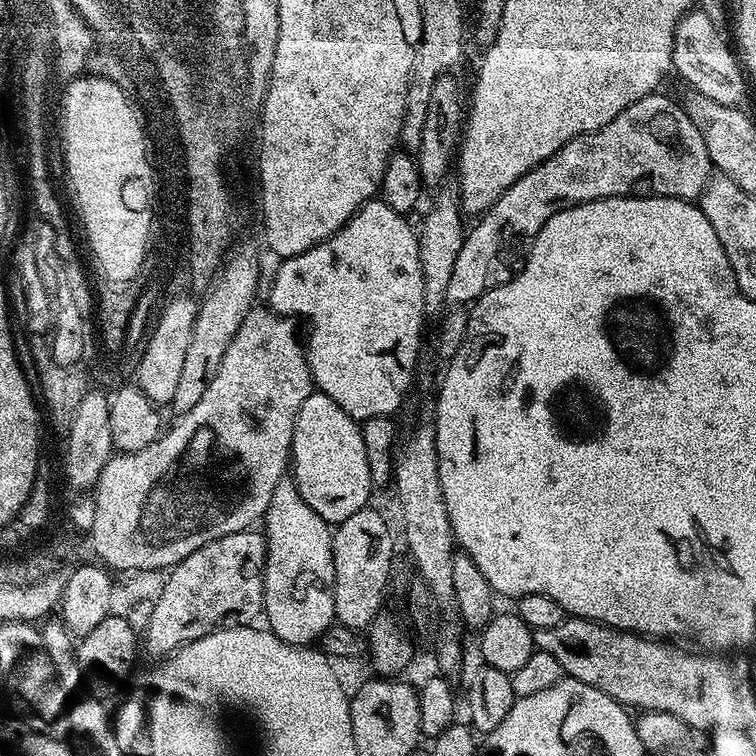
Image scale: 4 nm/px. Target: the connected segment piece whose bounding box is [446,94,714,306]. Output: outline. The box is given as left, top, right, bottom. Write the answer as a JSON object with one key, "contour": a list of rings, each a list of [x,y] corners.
{"contour":[[[653,94],[646,98],[638,98],[618,118],[606,122],[593,132],[582,134],[562,150],[550,154],[546,162],[534,166],[510,190],[506,190],[488,207],[487,212],[479,217],[476,225],[467,229],[462,250],[458,250],[458,258],[454,258],[454,270],[450,273],[450,282],[446,285],[446,301],[452,306],[468,306],[480,299],[489,287],[488,270],[492,266],[496,255],[499,254],[507,240],[514,236],[528,236],[535,238],[542,230],[542,226],[554,214],[564,208],[572,208],[576,204],[585,204],[591,200],[601,200],[611,196],[673,196],[679,200],[689,202],[699,201],[704,195],[714,176],[712,159],[706,150],[706,142],[694,126],[694,122],[685,114],[683,107],[676,104],[668,96]]]}

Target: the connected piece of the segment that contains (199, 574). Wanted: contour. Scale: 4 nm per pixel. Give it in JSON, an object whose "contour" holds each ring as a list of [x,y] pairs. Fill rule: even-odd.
{"contour":[[[245,530],[219,536],[206,542],[194,554],[173,564],[167,573],[168,581],[159,585],[155,599],[151,601],[152,613],[148,625],[142,630],[142,648],[155,658],[163,658],[176,651],[182,644],[189,644],[206,634],[225,626],[248,626],[255,616],[264,611],[264,563],[268,557],[268,541],[263,531]]]}

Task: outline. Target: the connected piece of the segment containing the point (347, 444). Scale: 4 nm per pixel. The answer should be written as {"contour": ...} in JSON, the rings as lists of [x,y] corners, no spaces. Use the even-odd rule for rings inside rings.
{"contour":[[[314,390],[298,410],[292,435],[290,476],[295,480],[298,494],[302,494],[306,506],[310,506],[310,510],[314,510],[314,514],[318,514],[330,526],[341,524],[350,518],[350,514],[358,514],[358,510],[369,503],[368,495],[374,491],[374,485],[370,478],[370,466],[366,466],[366,446],[362,446],[360,424],[325,392]]]}

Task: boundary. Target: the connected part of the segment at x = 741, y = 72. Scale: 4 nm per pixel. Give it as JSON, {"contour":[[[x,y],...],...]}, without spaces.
{"contour":[[[701,10],[686,13],[678,22],[674,34],[672,66],[675,75],[680,75],[691,91],[706,94],[706,98],[714,98],[714,102],[740,106],[745,103],[746,72],[730,40],[728,45],[728,40],[722,33],[722,28],[710,22]]]}

